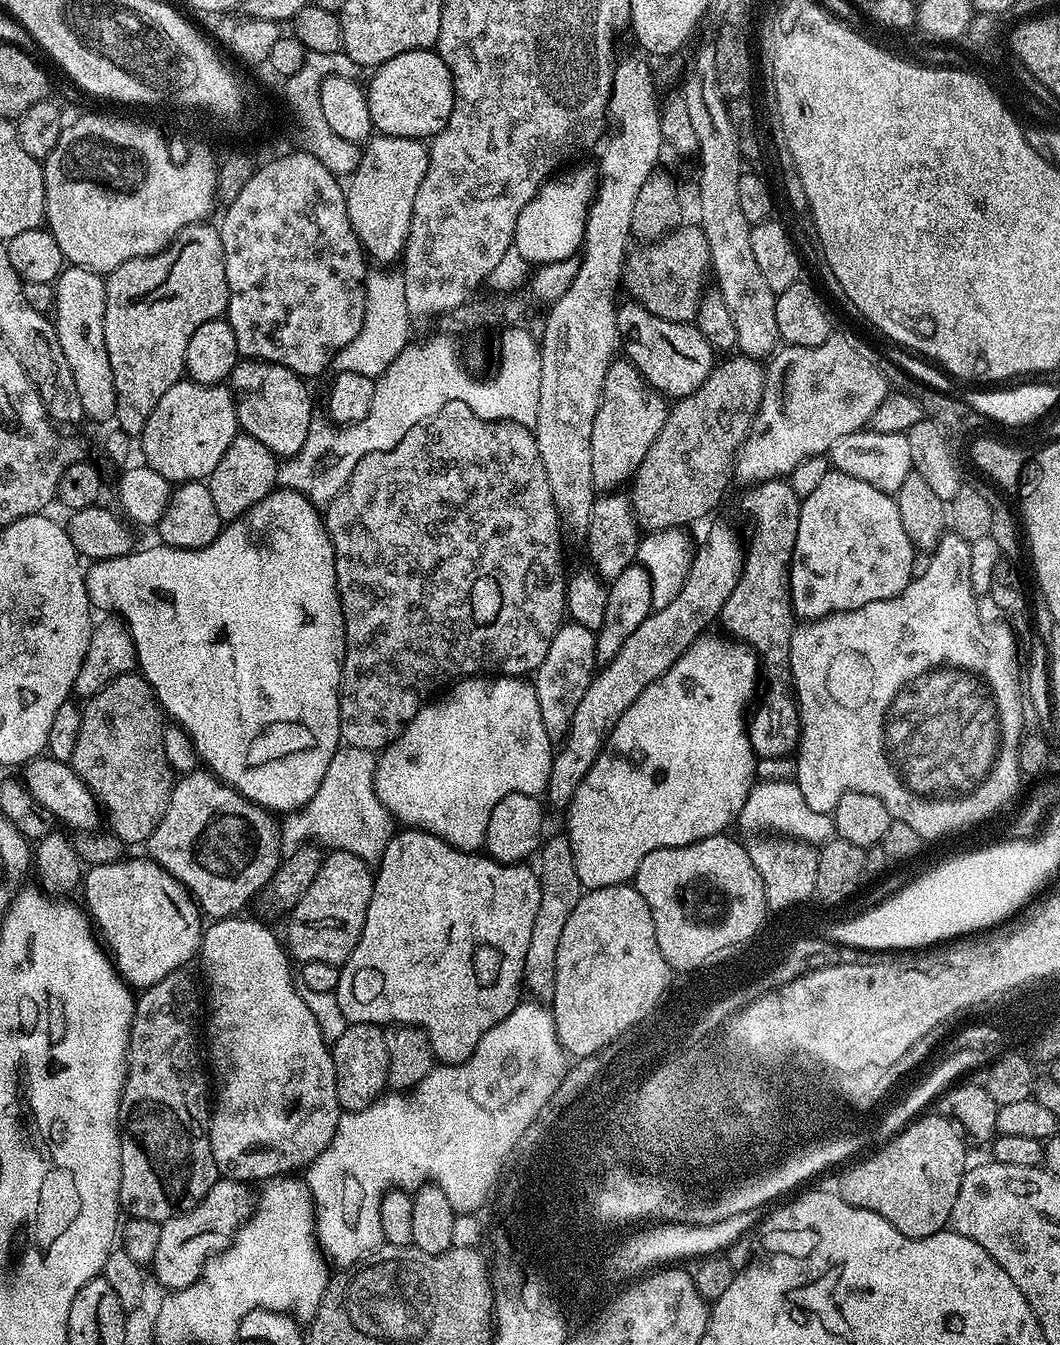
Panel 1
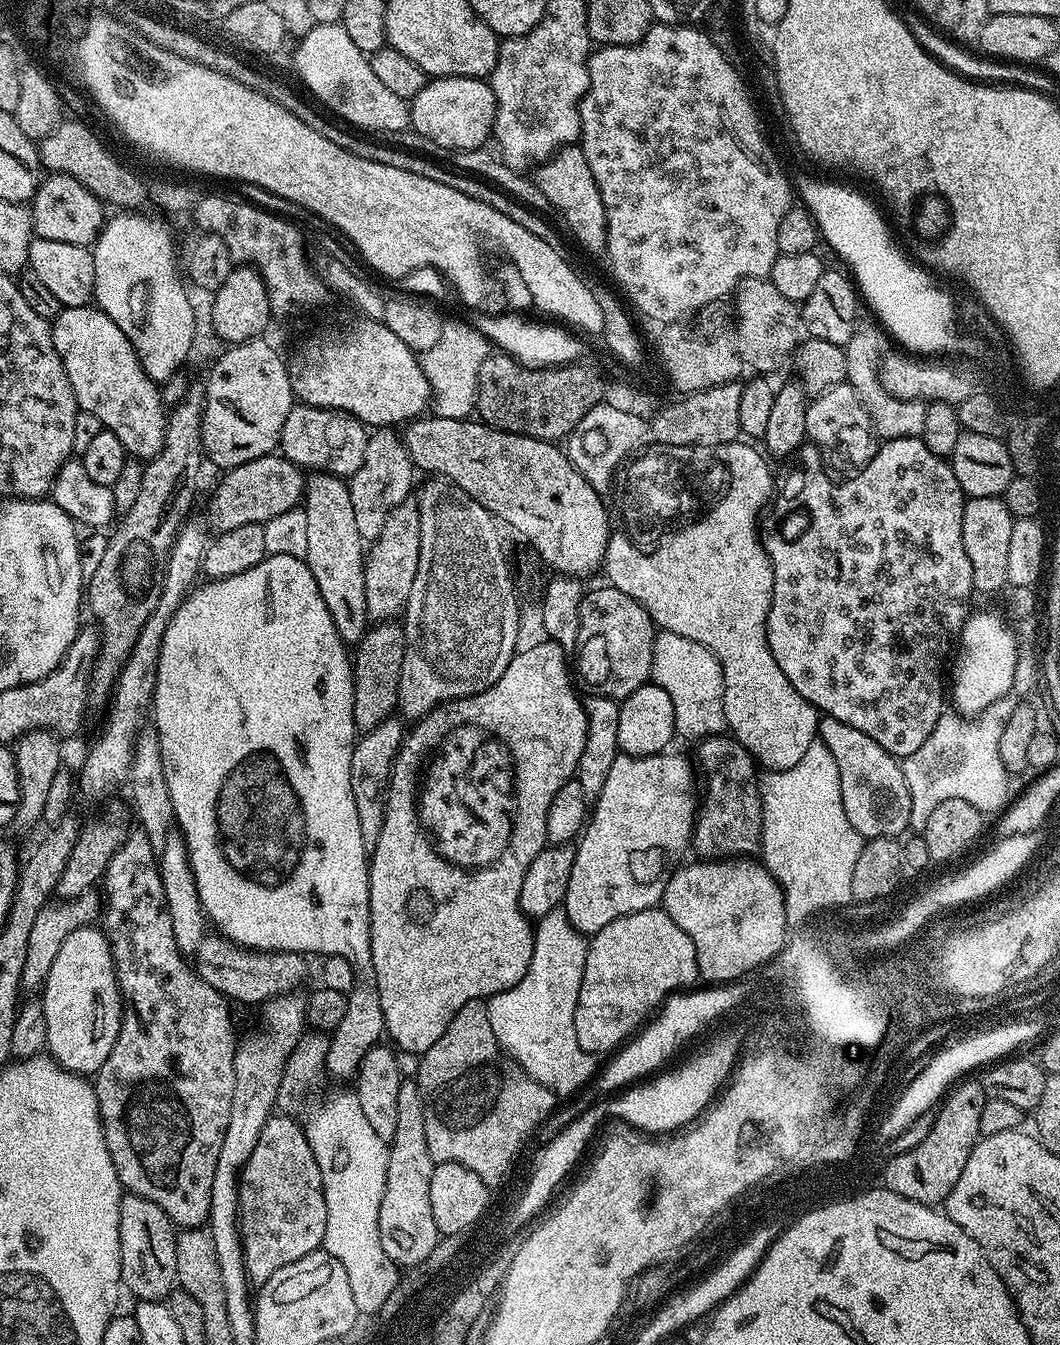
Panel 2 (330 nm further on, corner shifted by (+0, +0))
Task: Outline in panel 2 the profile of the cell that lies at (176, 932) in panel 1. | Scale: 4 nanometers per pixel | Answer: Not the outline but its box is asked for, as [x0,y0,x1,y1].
[42,926,122,1078]

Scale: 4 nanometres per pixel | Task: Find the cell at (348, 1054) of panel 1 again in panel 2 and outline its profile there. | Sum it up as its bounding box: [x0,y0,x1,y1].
[378,1078,440,1268]

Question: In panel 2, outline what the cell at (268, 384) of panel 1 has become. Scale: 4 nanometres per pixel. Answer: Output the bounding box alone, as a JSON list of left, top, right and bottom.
[302,472,370,646]

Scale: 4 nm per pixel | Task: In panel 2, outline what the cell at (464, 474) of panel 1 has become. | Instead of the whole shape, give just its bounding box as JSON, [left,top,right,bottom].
[364,503,420,622]

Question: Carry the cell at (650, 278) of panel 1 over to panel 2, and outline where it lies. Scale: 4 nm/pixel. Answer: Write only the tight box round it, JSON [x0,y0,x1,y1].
[734,276,802,374]

